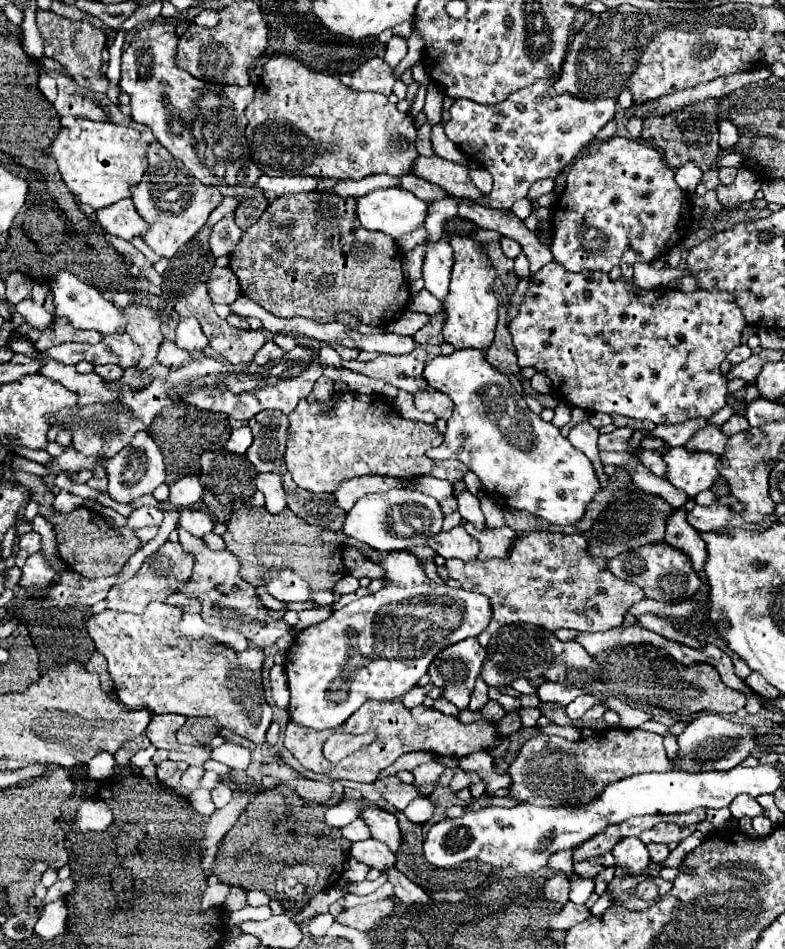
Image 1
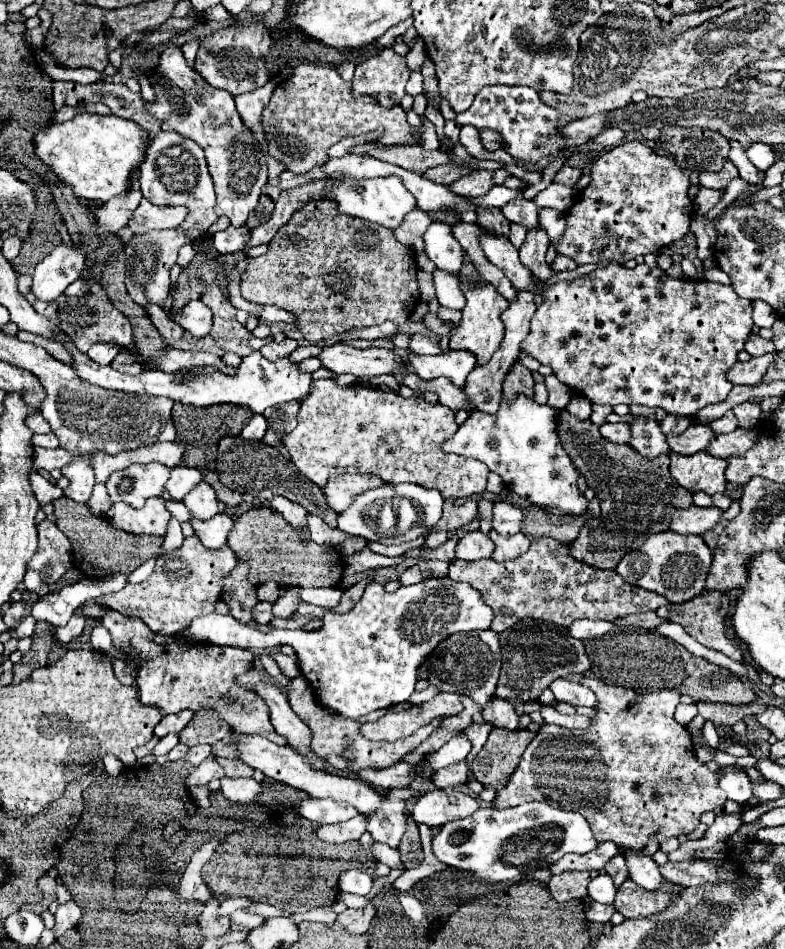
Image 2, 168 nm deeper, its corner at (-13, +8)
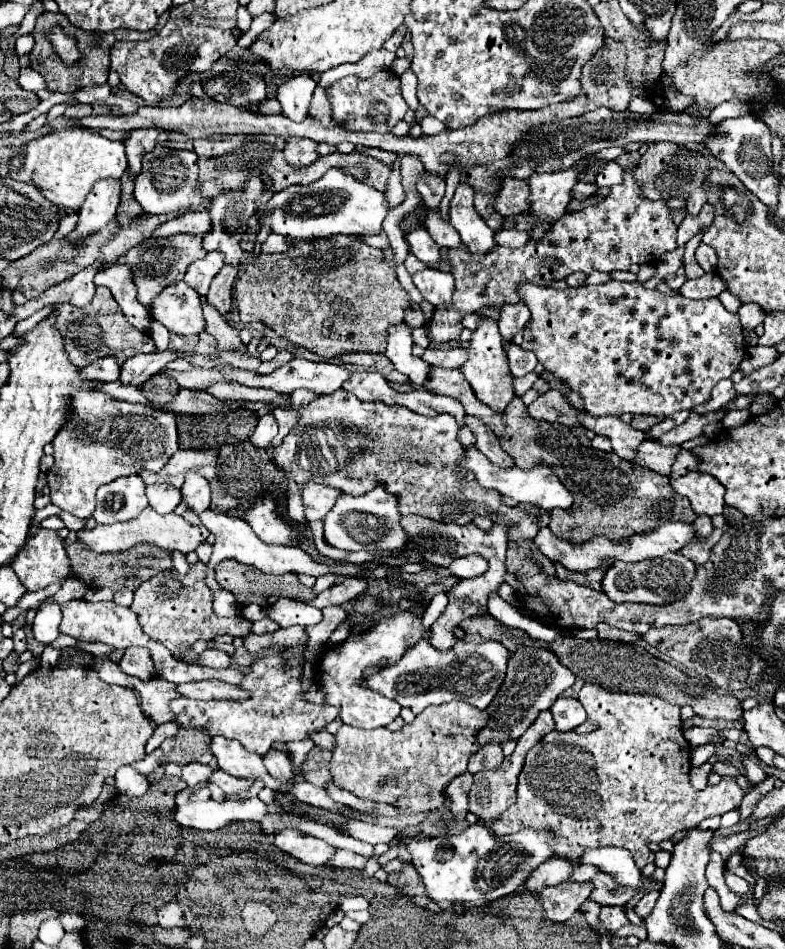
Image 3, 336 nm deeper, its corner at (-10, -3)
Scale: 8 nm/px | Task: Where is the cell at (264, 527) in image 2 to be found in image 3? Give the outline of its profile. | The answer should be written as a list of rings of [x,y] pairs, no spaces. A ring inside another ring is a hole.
[[[233,559],[229,561],[223,561],[217,565],[215,569],[215,581],[231,591],[235,595],[235,601],[239,607],[247,607],[251,603],[257,603],[261,607],[269,607],[271,603],[283,599],[283,597],[289,597],[289,599],[301,599],[301,601],[309,601],[315,597],[315,593],[311,591],[311,587],[305,587],[299,583],[299,579],[291,573],[283,573],[283,575],[271,575],[271,573],[263,573],[263,571],[255,571],[253,567],[247,567],[247,565],[241,565],[241,563],[235,563]]]

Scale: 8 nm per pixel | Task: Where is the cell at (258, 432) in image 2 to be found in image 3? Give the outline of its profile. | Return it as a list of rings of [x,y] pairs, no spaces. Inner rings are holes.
[[[271,413],[259,417],[259,423],[257,423],[257,429],[251,437],[251,441],[259,447],[269,447],[271,445],[271,439],[277,435],[277,421]]]

